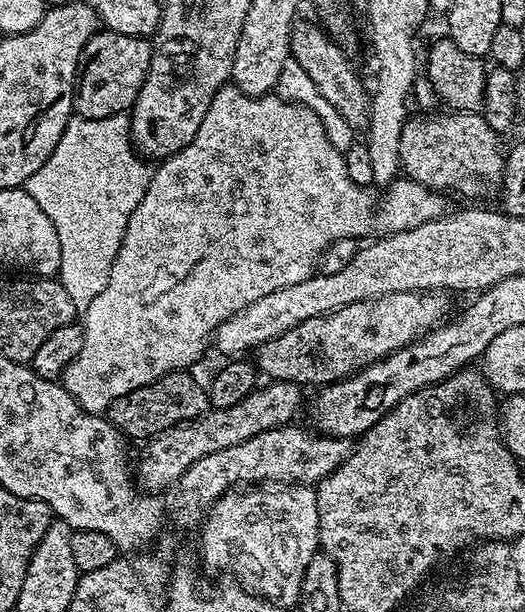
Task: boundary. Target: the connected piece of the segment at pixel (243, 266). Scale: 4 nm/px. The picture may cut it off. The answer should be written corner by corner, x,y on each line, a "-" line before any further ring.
223,87
219,89
218,93
212,99
212,103
208,107
208,111
204,115
204,123
200,123
200,131
196,131
196,135
192,139
192,143
188,143
182,147
176,155
166,158
153,170
148,187
144,191
144,199
140,199
140,203
136,207
136,211
132,211
132,215
128,219
128,227
124,231
124,239
120,243
120,251
116,255
116,259
112,263
112,271
108,275
108,283
104,287
104,291
100,291
100,295
96,295
96,299
92,299
92,303
88,303
88,307
84,310
84,317
86,321
81,322
82,334
84,335
84,347
80,347
80,355
66,368
60,378
60,383
63,385
70,394
76,399
76,403
80,403
80,407
86,413
97,413
99,415
105,414
109,410
111,403
116,399
123,397
124,395
131,393
133,389
139,389
144,387
148,383
152,383
156,379
160,379
164,375
169,373
177,373
179,371
189,370
190,365
194,365
202,357
202,352
206,349
206,341
208,342
213,338
214,334
218,332
218,328
221,327
228,319
232,319
238,311
244,311
244,307
248,307
248,303
256,303
256,299
264,299
264,295
272,295
272,291
280,291
280,287
292,287
296,283
304,283
304,279
314,276
316,272
316,266
314,264
318,261
318,256
325,251
329,245
337,243
341,237
354,237
358,233
358,229
362,233
366,233
370,228
375,225
379,229
379,234
386,235
389,233
399,233
402,229
415,229
417,225
422,225
426,221
435,220
439,216
438,201
433,197
435,194
431,192
427,186
423,185
421,181
413,179
395,179
390,182
388,186
388,192
386,198
382,201
382,210
375,215
370,208
373,207
374,201
370,198
370,193
366,189
361,189
352,178
346,174
346,157
343,152
340,152
329,142
328,135
326,134
326,128
322,125
321,119
319,119
312,110
307,109
301,104
294,104
290,101
285,101
284,98
277,95
263,95
261,97
250,97
246,93
242,93
236,87

